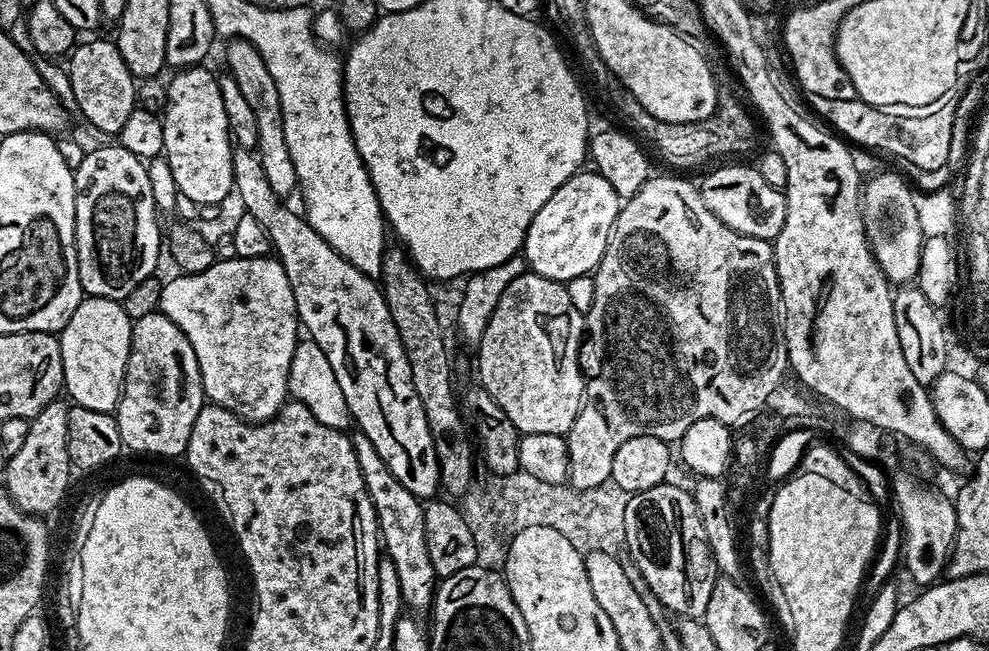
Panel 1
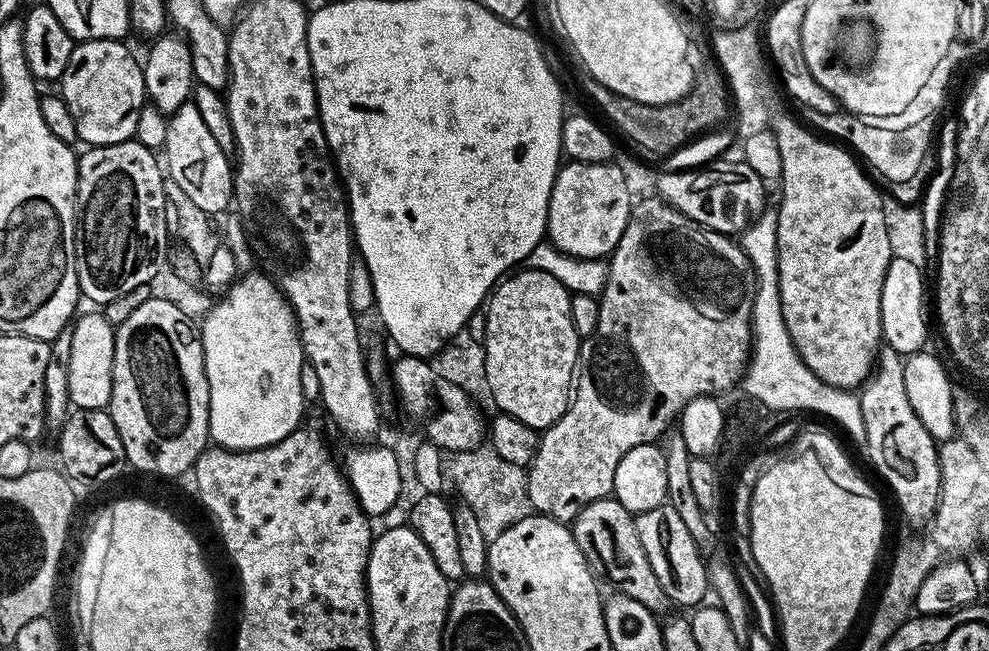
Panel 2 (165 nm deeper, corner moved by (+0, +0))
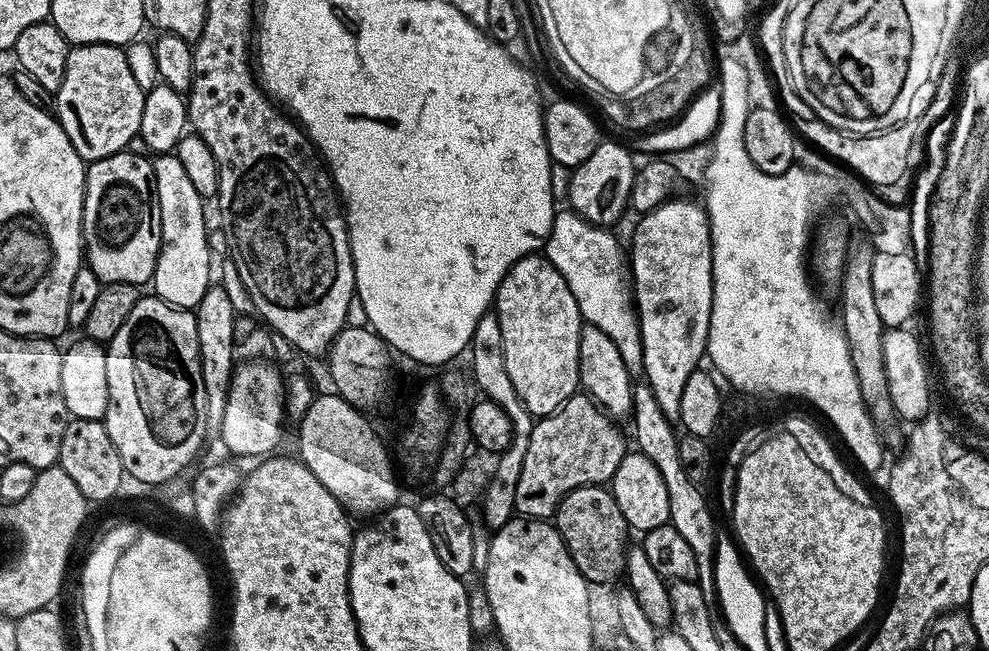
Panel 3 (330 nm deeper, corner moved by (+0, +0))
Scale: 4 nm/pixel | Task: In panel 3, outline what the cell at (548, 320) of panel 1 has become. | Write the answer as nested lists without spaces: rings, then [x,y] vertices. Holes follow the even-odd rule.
[[[547,255],[522,258],[502,278],[496,291],[494,314],[502,326],[506,374],[510,374],[518,398],[534,418],[557,412],[580,388],[578,342],[582,321],[566,278],[554,270]]]

